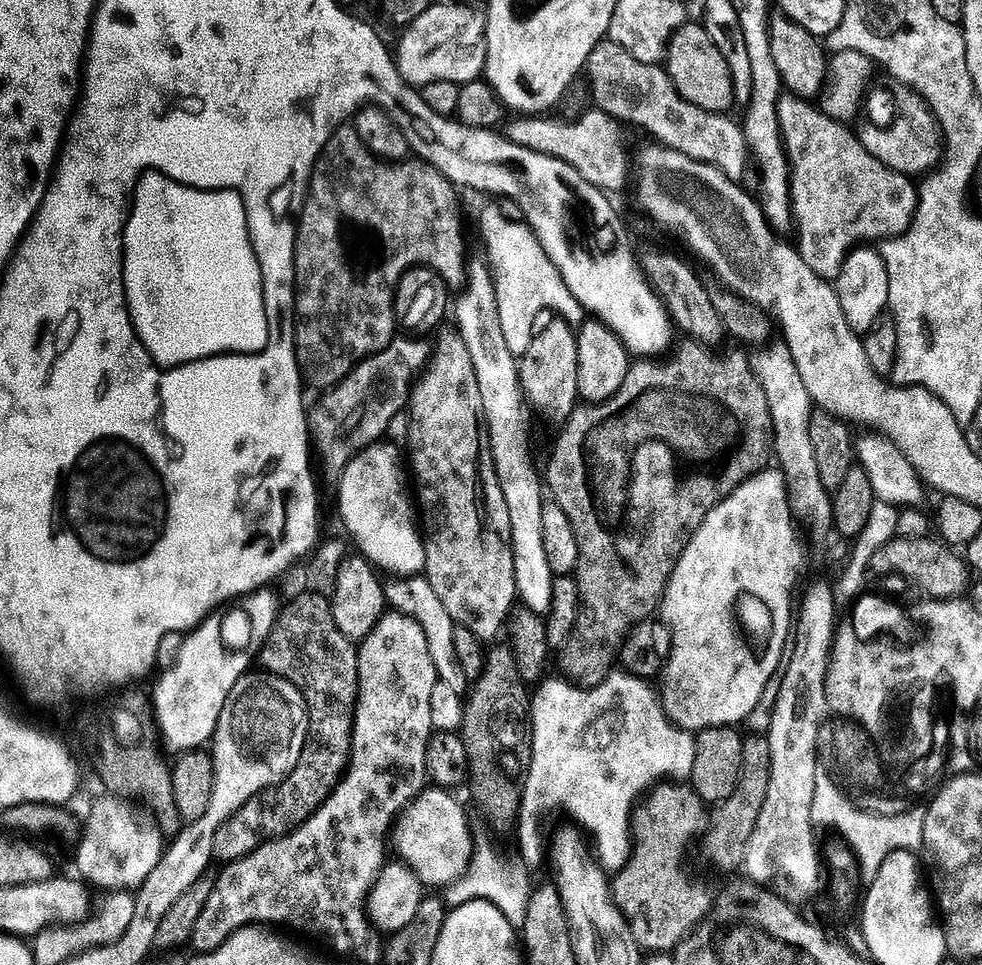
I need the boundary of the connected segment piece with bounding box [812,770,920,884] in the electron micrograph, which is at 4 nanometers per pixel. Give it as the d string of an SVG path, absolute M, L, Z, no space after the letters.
M820 770L816 776L816 790L814 790L814 804L812 804L812 816L817 827L822 826L834 828L841 836L849 842L856 857L858 868L865 879L865 883L871 883L878 876L882 862L890 854L899 851L917 851L920 846L920 816L917 812L904 812L896 815L892 820L892 834L887 830L890 826L885 816L868 812L860 806L849 793L839 787L831 773Z

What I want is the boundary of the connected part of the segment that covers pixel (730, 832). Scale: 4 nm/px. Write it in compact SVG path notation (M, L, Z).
M767 735L744 736L742 746L742 774L738 782L738 790L730 794L721 804L711 809L708 830L703 833L704 856L716 868L724 872L730 872L734 868L739 869L744 862L744 855L750 846L750 838L754 835L754 826L761 817L762 806L766 803L766 794L769 793L770 785L770 742Z

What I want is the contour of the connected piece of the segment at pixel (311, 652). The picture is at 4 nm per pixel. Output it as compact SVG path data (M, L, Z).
M304 592L281 607L274 630L260 649L258 664L269 676L282 678L297 688L308 712L316 712L312 692L316 692L316 696L336 696L336 692L344 692L344 704L340 704L340 700L328 700L328 704L324 704L324 708L340 712L340 708L356 708L360 697L357 655L357 645L348 640L346 634L338 630L338 622L334 622L329 597Z

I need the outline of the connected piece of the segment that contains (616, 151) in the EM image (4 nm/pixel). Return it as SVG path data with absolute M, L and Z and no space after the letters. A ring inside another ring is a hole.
M590 108L590 111L574 122L552 117L554 116L516 118L516 121L509 121L505 125L507 128L504 128L504 135L516 145L538 154L546 154L607 193L620 191L628 180L628 174L630 176L632 172L630 154L628 156L624 146L623 125L597 108Z

